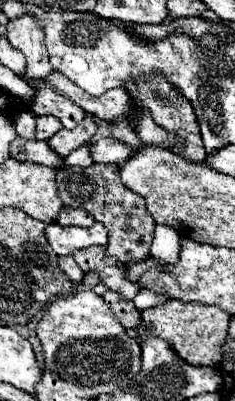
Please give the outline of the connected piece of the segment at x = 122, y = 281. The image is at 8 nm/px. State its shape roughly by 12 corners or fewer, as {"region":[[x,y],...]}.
{"region":[[108,265],[98,271],[100,283],[122,293],[124,299],[136,297],[138,285],[124,277],[122,265]]}

